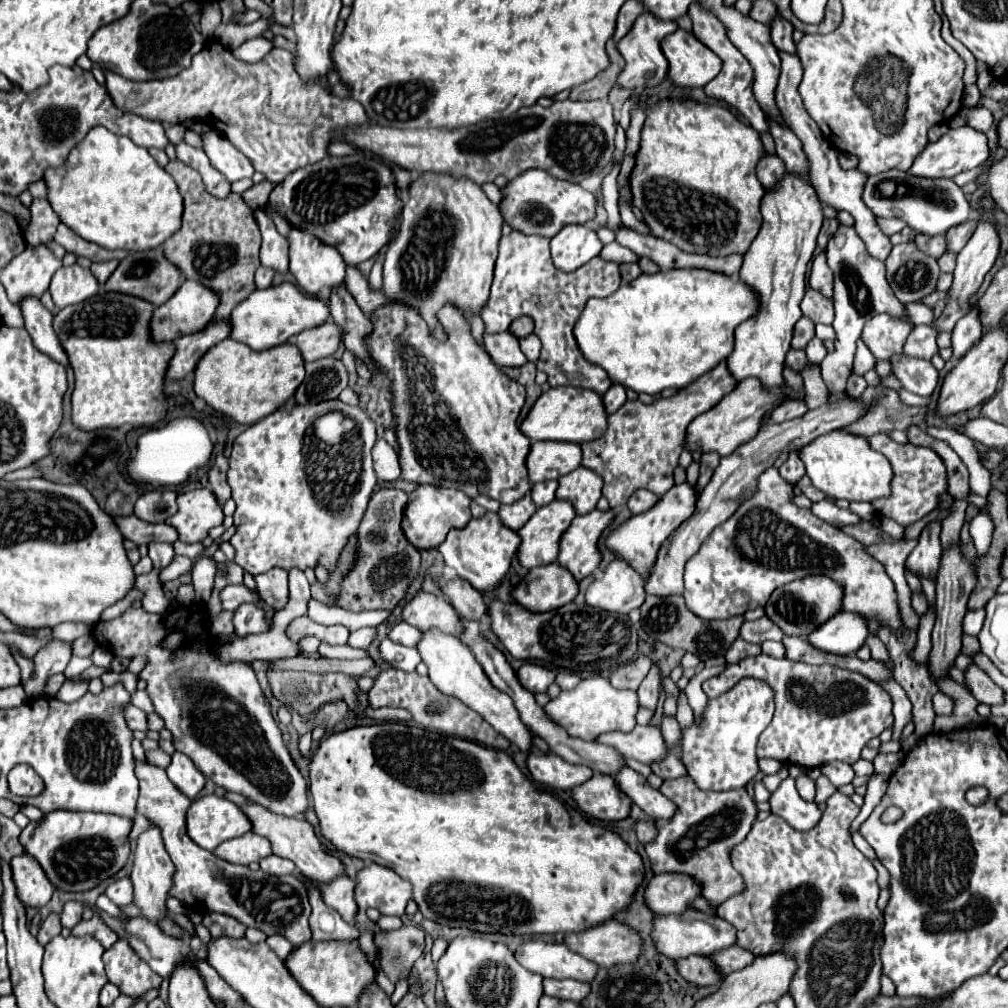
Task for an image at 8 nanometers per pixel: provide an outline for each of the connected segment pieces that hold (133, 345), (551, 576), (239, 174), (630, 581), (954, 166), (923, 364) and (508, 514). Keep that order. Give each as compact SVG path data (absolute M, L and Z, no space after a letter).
M104 293L64 307L54 317L54 331L68 355L70 367L74 369L74 391L72 391L72 423L78 429L94 431L104 427L122 425L154 425L166 415L166 397L162 393L164 373L168 361L174 353L172 343L152 343L148 333L148 321L152 317L154 305L138 297L122 293Z
M556 563L530 569L530 573L512 589L514 601L536 613L558 609L576 595L576 579Z
M216 129L208 131L204 137L204 151L210 157L212 165L226 175L226 179L230 183L238 181L238 179L246 179L254 175L254 167L250 165L250 159L240 153L226 137L224 133L218 133Z
M614 559L586 589L586 605L610 613L628 613L644 603L642 577L622 559Z
M964 125L964 127L950 129L936 143L928 143L926 149L916 157L914 165L910 167L910 173L918 177L954 177L960 171L974 169L976 165L986 161L988 155L990 155L990 149L986 145L986 135L970 125Z
M890 357L894 375L902 381L902 387L910 393L916 393L920 397L932 395L932 391L938 385L938 371L930 361L906 357L900 361L900 357Z
M526 493L526 497L522 497L522 501L516 501L514 505L500 505L500 519L506 527L518 531L536 511L536 505L530 499L530 493Z

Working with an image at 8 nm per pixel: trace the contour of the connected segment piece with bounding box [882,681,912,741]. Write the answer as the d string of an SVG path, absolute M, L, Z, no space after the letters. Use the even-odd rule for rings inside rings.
M890 681L890 683L882 685L882 687L884 687L884 689L890 693L890 697L892 697L894 723L891 740L899 741L902 729L904 729L906 723L912 719L912 703L910 703L908 695L904 693L904 689L902 689L896 681Z

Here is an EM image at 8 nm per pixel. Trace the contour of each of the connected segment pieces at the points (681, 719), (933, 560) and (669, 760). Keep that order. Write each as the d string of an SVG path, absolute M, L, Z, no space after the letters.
M679 690L676 720L678 721L681 729L688 728L692 724L692 721L694 720L693 711L688 704L688 700L684 693L684 690Z
M930 521L924 531L918 537L916 549L908 555L906 567L910 567L916 575L922 573L926 577L936 577L938 565L940 565L940 555L942 555L942 545L940 545L940 531L942 531L942 521Z
M670 755L660 763L652 763L650 767L652 767L652 773L656 773L662 779L678 779L686 773L684 765L676 757L670 757Z

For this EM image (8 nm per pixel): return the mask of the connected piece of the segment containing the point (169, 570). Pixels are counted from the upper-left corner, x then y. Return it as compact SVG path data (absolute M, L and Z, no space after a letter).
M174 557L174 561L166 569L160 571L158 579L163 584L166 581L172 581L172 579L178 579L178 577L190 573L190 571L192 571L192 561L188 557Z

